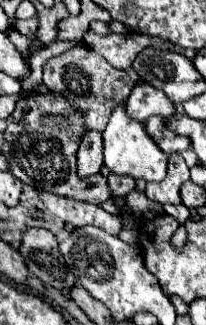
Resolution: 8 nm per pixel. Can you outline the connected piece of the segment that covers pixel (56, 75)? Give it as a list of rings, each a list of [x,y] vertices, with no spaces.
[[[77,46],[61,56],[55,56],[47,60],[43,66],[43,82],[53,92],[63,92],[79,110],[83,110],[87,118],[87,130],[99,128],[99,132],[107,124],[107,116],[111,116],[113,104],[119,104],[119,100],[127,100],[131,88],[139,82],[139,74],[131,70],[117,70],[113,68],[101,54],[87,46]]]

